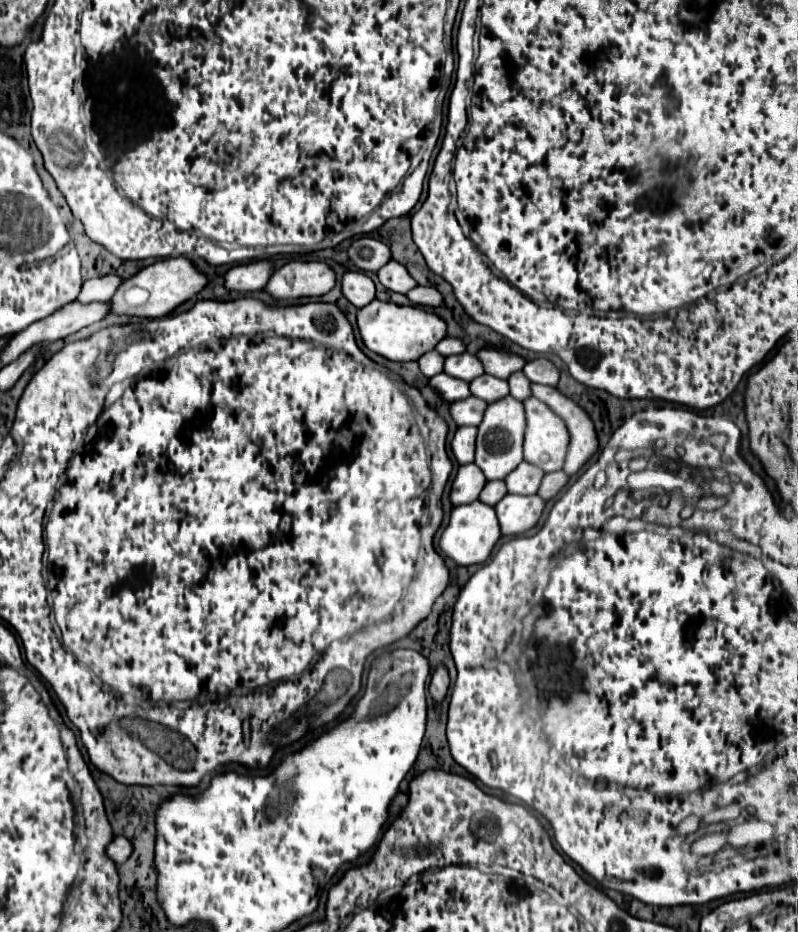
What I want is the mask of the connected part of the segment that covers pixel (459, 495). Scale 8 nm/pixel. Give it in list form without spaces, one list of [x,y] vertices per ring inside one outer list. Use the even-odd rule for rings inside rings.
[[[465,464],[459,468],[453,484],[451,484],[451,494],[449,500],[453,506],[473,502],[479,498],[479,492],[483,490],[487,478],[483,472],[479,472],[477,464]]]

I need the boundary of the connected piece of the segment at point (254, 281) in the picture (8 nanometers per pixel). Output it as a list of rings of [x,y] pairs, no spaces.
[[[257,260],[249,264],[239,264],[227,270],[225,288],[235,292],[255,292],[267,284],[267,276],[271,276],[273,266],[269,260]]]

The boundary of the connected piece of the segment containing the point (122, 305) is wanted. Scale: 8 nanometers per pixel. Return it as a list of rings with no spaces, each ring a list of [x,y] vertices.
[[[167,258],[145,266],[115,290],[109,300],[109,314],[113,316],[133,316],[133,318],[161,318],[173,312],[181,302],[193,298],[207,278],[187,260],[187,258]]]

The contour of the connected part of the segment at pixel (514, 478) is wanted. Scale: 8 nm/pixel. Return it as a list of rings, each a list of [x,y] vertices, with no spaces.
[[[521,462],[505,478],[507,492],[509,494],[535,494],[543,476],[545,476],[545,472],[541,468],[535,468],[533,464],[527,464],[527,462]]]

